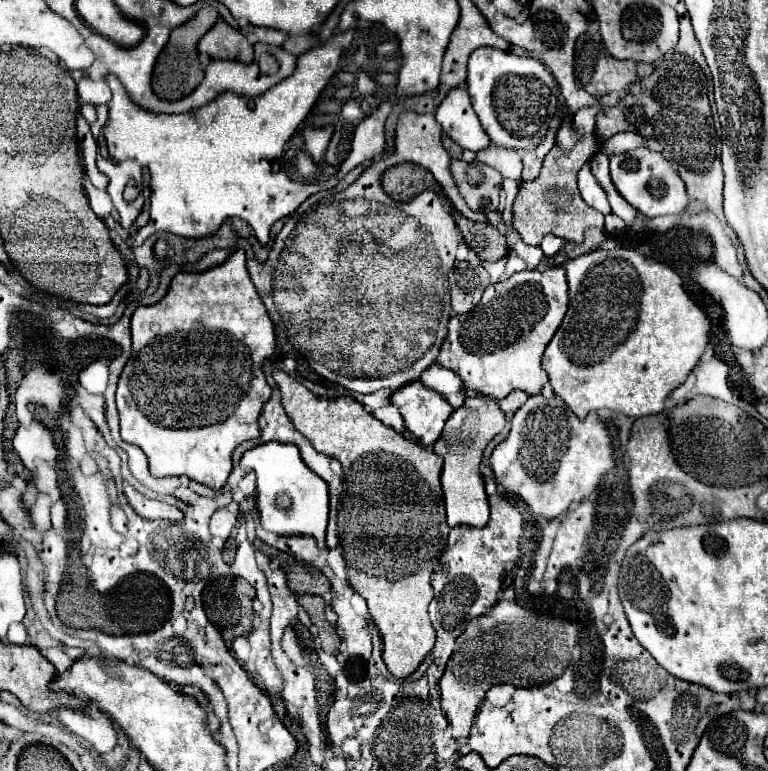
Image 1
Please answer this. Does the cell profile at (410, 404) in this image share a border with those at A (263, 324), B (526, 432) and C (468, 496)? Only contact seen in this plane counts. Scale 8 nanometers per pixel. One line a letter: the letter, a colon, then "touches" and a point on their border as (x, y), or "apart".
A: apart
B: apart
C: touches (442, 428)

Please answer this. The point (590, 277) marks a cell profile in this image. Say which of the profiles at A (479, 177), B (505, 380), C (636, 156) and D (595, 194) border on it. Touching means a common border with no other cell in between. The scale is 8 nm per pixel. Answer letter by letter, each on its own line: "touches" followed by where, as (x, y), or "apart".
A: apart
B: touches (559, 325)
C: apart
D: apart

